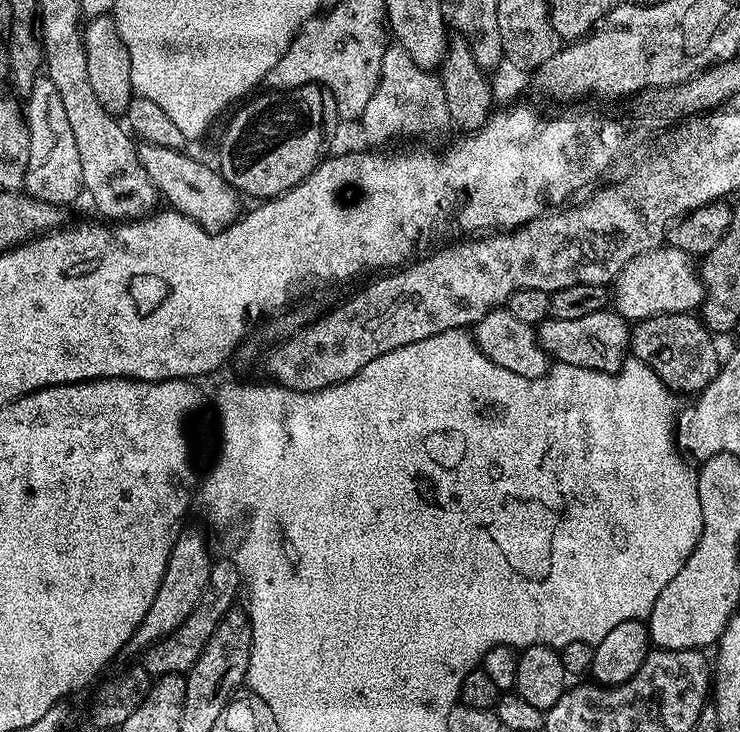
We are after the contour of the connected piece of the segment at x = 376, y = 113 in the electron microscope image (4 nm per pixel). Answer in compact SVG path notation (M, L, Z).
M389 43L380 71L380 85L358 121L359 127L364 127L365 138L372 143L369 145L380 146L376 144L396 140L399 136L412 136L415 132L436 132L448 123L446 94L439 75L418 66L400 44Z

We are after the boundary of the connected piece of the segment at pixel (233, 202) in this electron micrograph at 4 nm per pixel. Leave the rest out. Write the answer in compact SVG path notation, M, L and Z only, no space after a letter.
M143 142L136 144L136 153L142 162L142 170L146 170L146 174L156 188L157 193L163 199L164 196L168 199L167 207L169 209L186 214L191 220L198 222L211 232L221 232L227 224L232 224L241 215L241 197L224 181L224 177L220 175L213 165L211 168L210 165L203 164L202 161L195 160L192 156L187 156L187 151L184 150L163 148L162 146L154 146L153 144L145 144Z

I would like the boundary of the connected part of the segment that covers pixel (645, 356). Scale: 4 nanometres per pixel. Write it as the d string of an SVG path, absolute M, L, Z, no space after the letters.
M662 314L654 318L635 321L630 328L630 352L641 360L673 392L699 394L720 372L722 352L716 349L717 337L709 332L699 315Z

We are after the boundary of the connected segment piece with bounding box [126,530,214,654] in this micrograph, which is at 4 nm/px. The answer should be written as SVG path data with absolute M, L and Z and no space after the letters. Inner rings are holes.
M181 532L178 542L174 542L174 550L170 554L170 562L166 566L166 574L162 574L162 586L158 586L158 594L154 594L154 603L146 610L146 618L138 626L138 630L130 637L126 645L130 653L143 653L145 650L165 640L198 606L208 584L208 572L213 566L213 557L208 557L208 544L196 532Z

